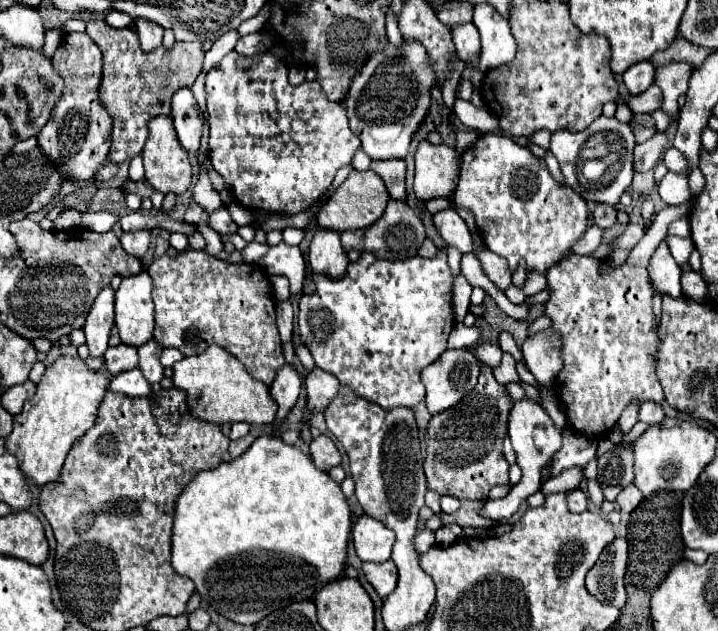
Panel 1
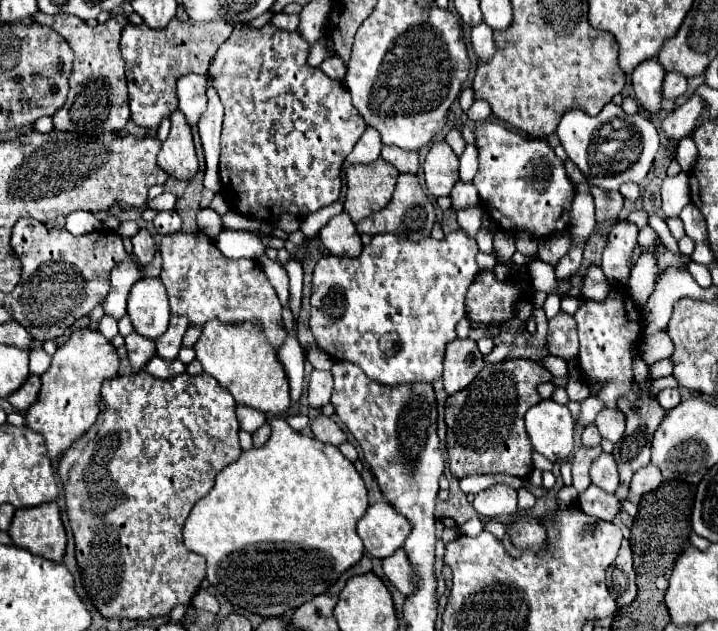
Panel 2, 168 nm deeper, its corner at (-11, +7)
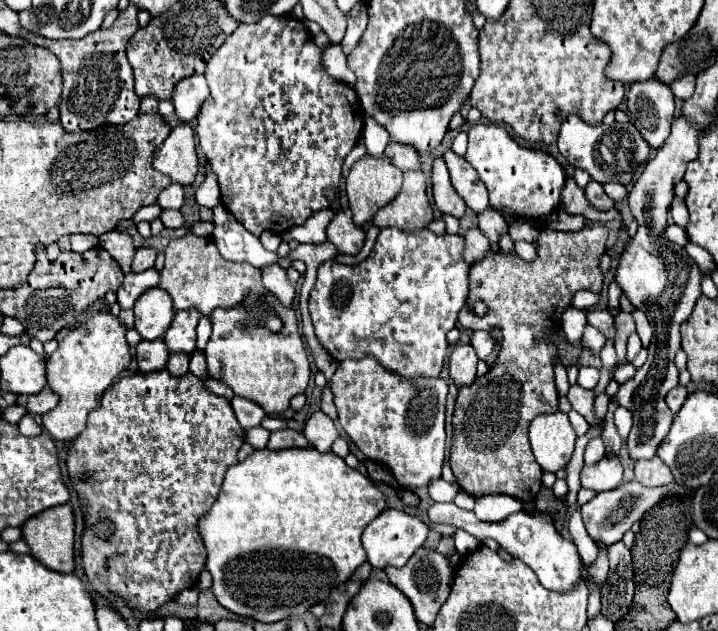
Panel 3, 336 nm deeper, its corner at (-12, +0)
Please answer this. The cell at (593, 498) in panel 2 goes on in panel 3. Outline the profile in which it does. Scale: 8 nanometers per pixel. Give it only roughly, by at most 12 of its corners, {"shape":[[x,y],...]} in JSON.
{"shape":[[632,480],[582,506],[594,542],[620,542],[678,484],[646,488]]}

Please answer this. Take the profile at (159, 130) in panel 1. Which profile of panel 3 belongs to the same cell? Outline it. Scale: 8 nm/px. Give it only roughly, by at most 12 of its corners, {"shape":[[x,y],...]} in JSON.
{"shape":[[178,124],[156,150],[154,170],[182,186],[198,156],[190,124]]}

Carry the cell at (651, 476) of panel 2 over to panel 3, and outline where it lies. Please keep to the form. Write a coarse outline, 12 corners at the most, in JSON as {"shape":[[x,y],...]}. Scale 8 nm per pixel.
{"shape":[[658,456],[636,462],[636,480],[648,488],[674,480]]}

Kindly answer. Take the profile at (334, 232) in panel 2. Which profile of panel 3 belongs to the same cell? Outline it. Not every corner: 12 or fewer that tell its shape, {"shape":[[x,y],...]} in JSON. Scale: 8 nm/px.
{"shape":[[350,208],[340,210],[326,228],[328,242],[356,256],[364,230],[354,226]]}

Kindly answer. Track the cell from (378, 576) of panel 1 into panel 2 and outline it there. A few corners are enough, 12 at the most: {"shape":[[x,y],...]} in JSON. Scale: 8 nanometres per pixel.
{"shape":[[403,549],[383,559],[387,579],[407,597],[411,563]]}

